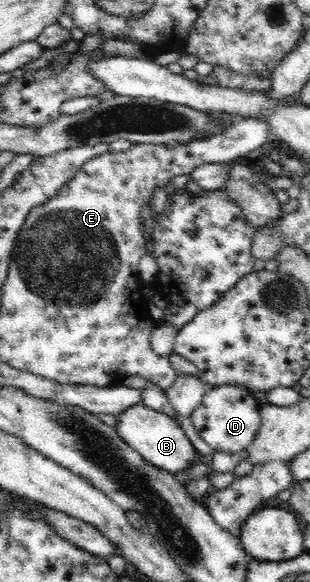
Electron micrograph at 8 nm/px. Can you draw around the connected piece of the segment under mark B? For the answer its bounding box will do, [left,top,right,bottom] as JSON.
[115,403,200,476]

